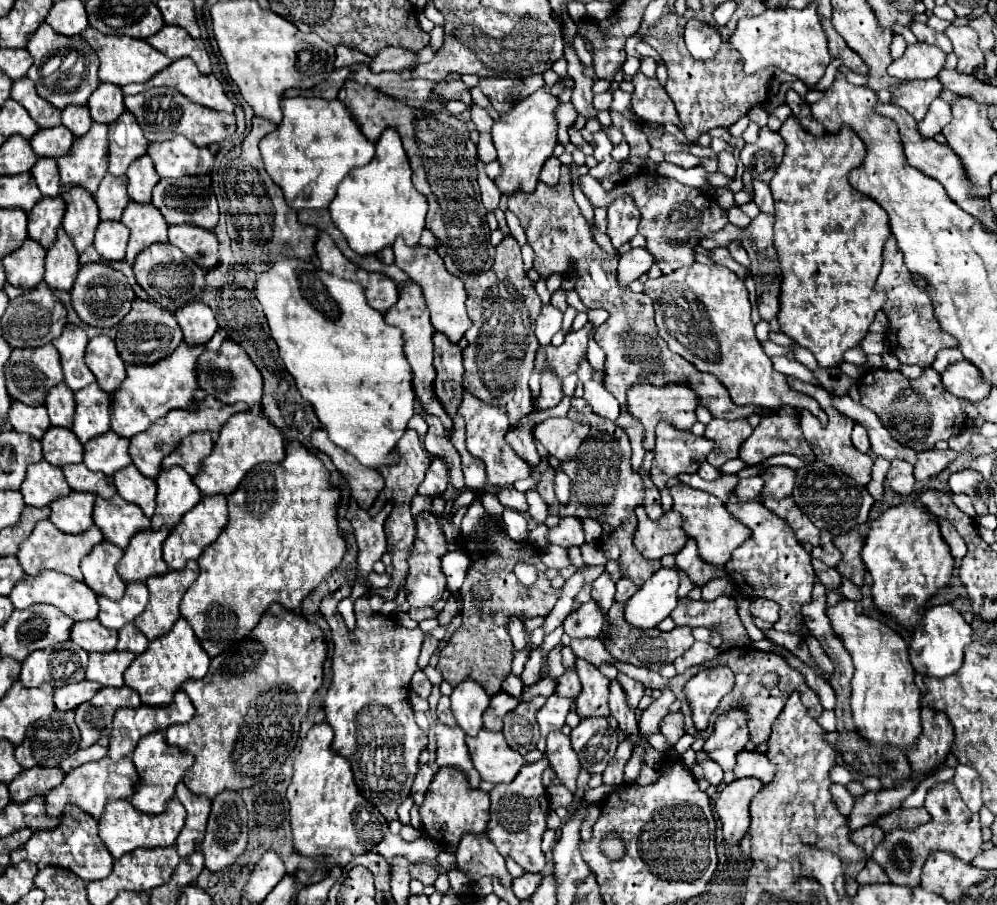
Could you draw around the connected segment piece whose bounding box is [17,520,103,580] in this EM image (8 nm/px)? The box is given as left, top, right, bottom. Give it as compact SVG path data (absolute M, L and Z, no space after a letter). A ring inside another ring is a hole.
M39 520L37 526L33 528L31 536L27 540L21 542L19 546L19 564L21 568L27 572L27 574L39 574L43 568L45 570L55 570L55 572L61 572L61 574L67 574L75 580L83 580L83 574L81 574L81 568L79 568L79 562L85 554L89 554L89 550L103 540L103 534L97 526L91 526L89 530L85 530L83 534L65 534L61 530L57 530L49 520Z

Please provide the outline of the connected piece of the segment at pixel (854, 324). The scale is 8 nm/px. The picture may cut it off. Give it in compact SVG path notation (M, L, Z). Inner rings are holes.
M789 116L779 134L785 140L785 156L775 170L769 188L775 200L775 236L777 260L781 266L781 294L779 294L779 326L793 342L813 352L821 368L839 368L845 360L843 354L849 348L861 344L867 336L875 312L885 302L883 292L873 292L875 280L883 262L883 244L891 236L885 210L869 196L853 190L849 184L849 172L861 166L865 158L865 144L847 126L839 134L813 136L801 128L797 118Z

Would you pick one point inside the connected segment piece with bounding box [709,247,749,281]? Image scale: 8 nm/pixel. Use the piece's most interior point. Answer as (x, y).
(721, 256)

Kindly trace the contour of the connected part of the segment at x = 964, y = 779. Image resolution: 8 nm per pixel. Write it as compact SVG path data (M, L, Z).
M957 766L955 768L955 778L953 784L957 786L963 802L967 804L967 808L975 814L979 814L981 810L981 780L977 778L977 772L969 766Z

